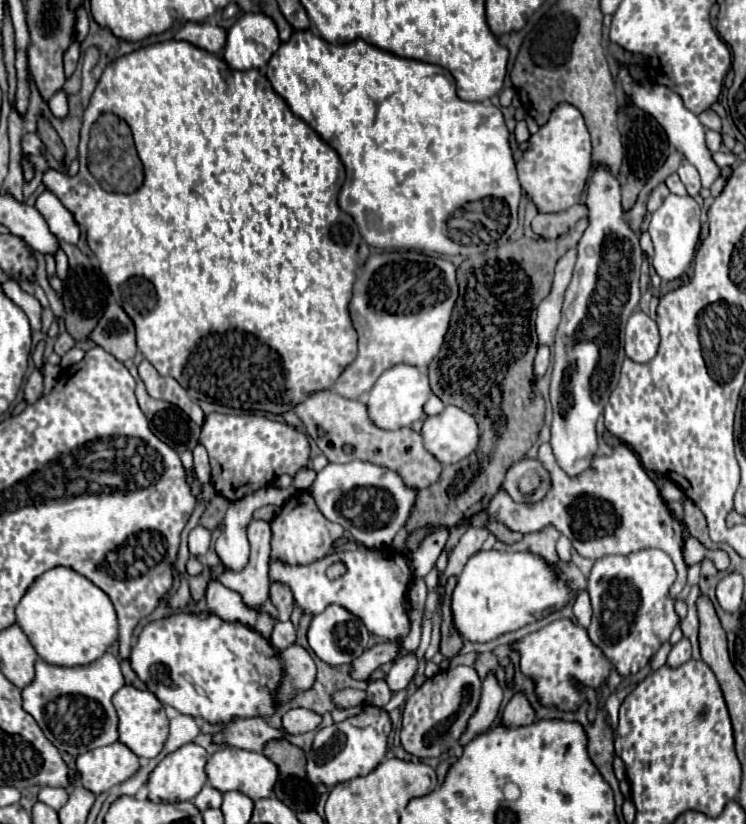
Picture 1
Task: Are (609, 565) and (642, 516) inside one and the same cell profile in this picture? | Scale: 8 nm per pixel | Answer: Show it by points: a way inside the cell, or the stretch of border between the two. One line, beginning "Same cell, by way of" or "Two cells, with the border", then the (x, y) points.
Two cells, with the border (594, 561), (610, 554), (631, 554), (632, 552), (647, 549), (663, 550), (670, 556), (677, 572), (676, 581), (669, 591), (670, 596), (675, 599)

